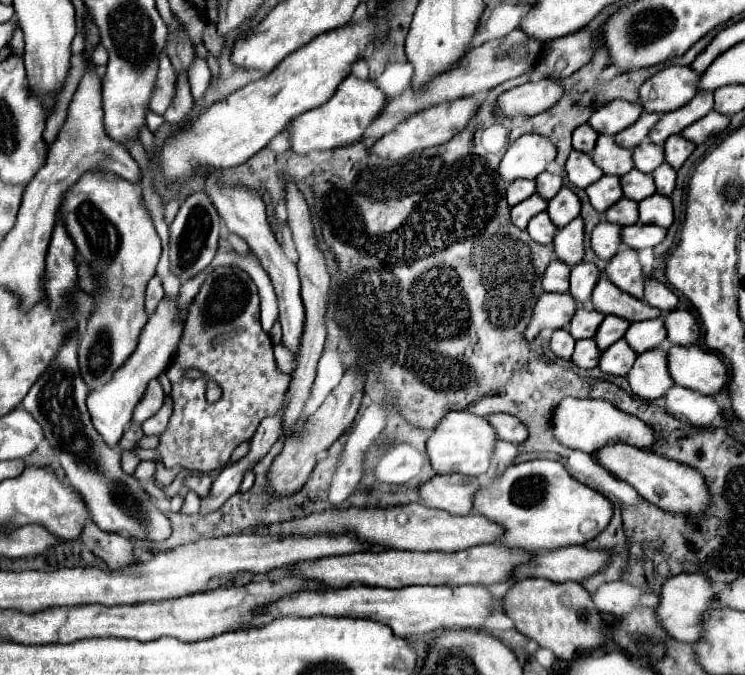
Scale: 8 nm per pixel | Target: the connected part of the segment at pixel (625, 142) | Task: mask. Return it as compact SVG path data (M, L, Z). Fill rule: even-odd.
M642 113L638 117L638 121L630 127L626 127L624 131L620 131L614 141L620 145L620 147L626 147L626 149L634 149L636 145L640 145L646 137L648 137L648 131L654 127L654 123L660 119L660 115L656 113Z

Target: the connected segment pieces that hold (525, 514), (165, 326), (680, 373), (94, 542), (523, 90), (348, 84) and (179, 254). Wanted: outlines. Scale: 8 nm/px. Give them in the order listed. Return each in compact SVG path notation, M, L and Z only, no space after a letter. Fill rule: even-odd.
M552 459L510 465L502 475L476 491L472 505L474 511L504 529L498 539L500 545L528 553L584 545L602 533L612 517L612 503L604 495L578 483L560 461Z
M162 299L156 313L152 313L148 323L144 325L140 341L136 345L136 351L126 359L126 363L120 369L114 371L112 379L102 389L96 389L88 395L88 411L92 415L92 425L110 447L118 445L126 425L132 419L134 407L140 403L140 399L146 391L148 381L158 377L162 373L162 369L166 369L168 363L172 361L172 357L176 353L176 343L180 339L182 321L184 321L184 313L182 313L182 317L178 317L176 303Z
M670 345L668 371L676 385L690 387L704 395L716 395L726 383L726 365L714 353L706 353L698 345Z
M88 521L82 531L82 543L100 557L110 569L122 569L136 563L132 553L132 543L122 533L108 533L96 527L94 521Z
M540 79L536 83L530 81L502 93L496 101L496 113L508 119L514 119L520 115L526 115L526 117L536 115L556 105L556 99L560 99L562 91L564 89L556 79Z
M354 75L342 79L334 95L320 107L310 109L298 117L294 117L288 125L290 133L290 149L304 155L310 151L332 151L346 143L352 143L364 135L368 125L380 115L380 107L384 107L384 93L376 87L374 81L360 81Z
M194 193L190 195L182 205L180 211L170 225L170 239L168 239L168 257L170 257L170 271L180 277L196 277L198 273L206 271L216 255L218 249L218 237L220 237L220 217L216 213L216 207L208 199L206 193Z

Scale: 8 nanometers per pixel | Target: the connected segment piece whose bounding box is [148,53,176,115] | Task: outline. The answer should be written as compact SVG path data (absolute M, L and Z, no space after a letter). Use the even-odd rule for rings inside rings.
M160 53L160 69L158 69L158 77L156 77L156 87L154 93L150 97L148 107L158 113L164 115L164 111L168 109L172 95L176 91L176 71L168 59L166 53Z

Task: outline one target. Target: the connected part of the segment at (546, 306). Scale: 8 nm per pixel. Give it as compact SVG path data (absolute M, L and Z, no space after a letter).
M542 293L536 301L532 319L524 331L524 339L532 341L542 329L564 329L576 311L576 303L568 293Z

